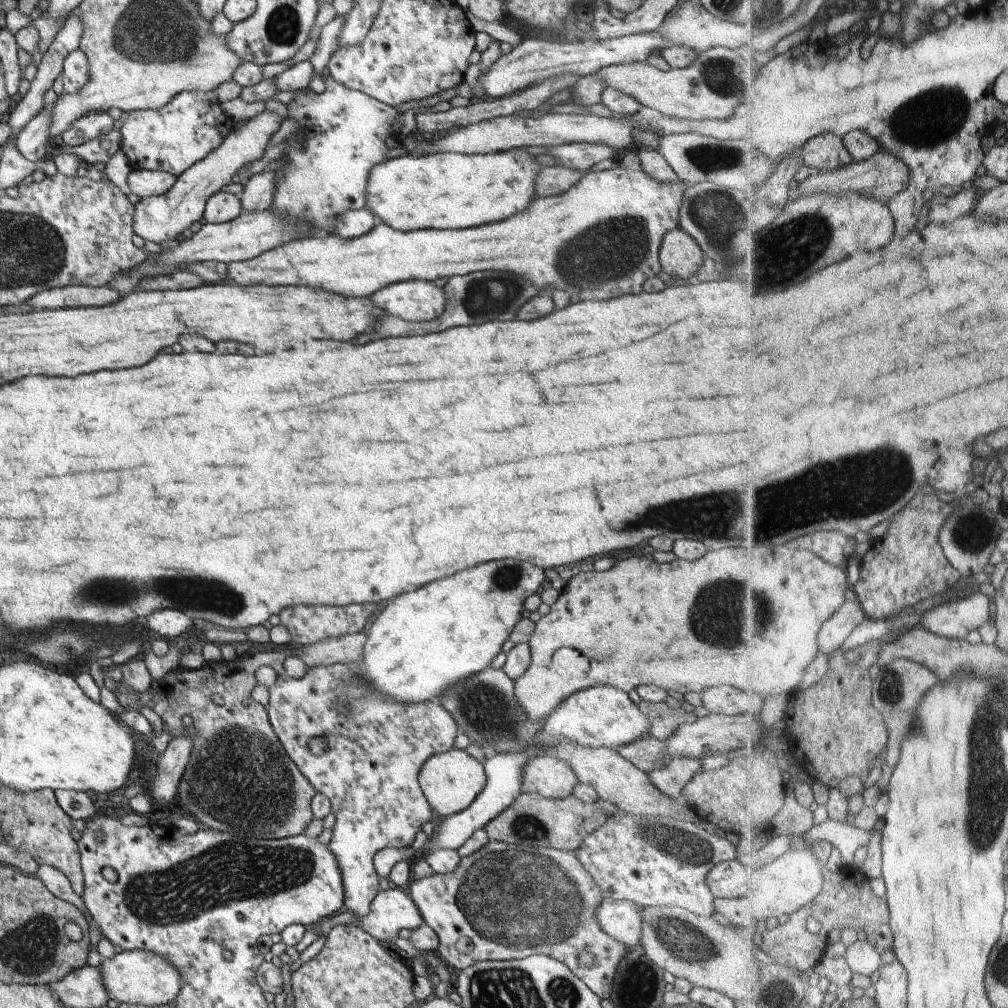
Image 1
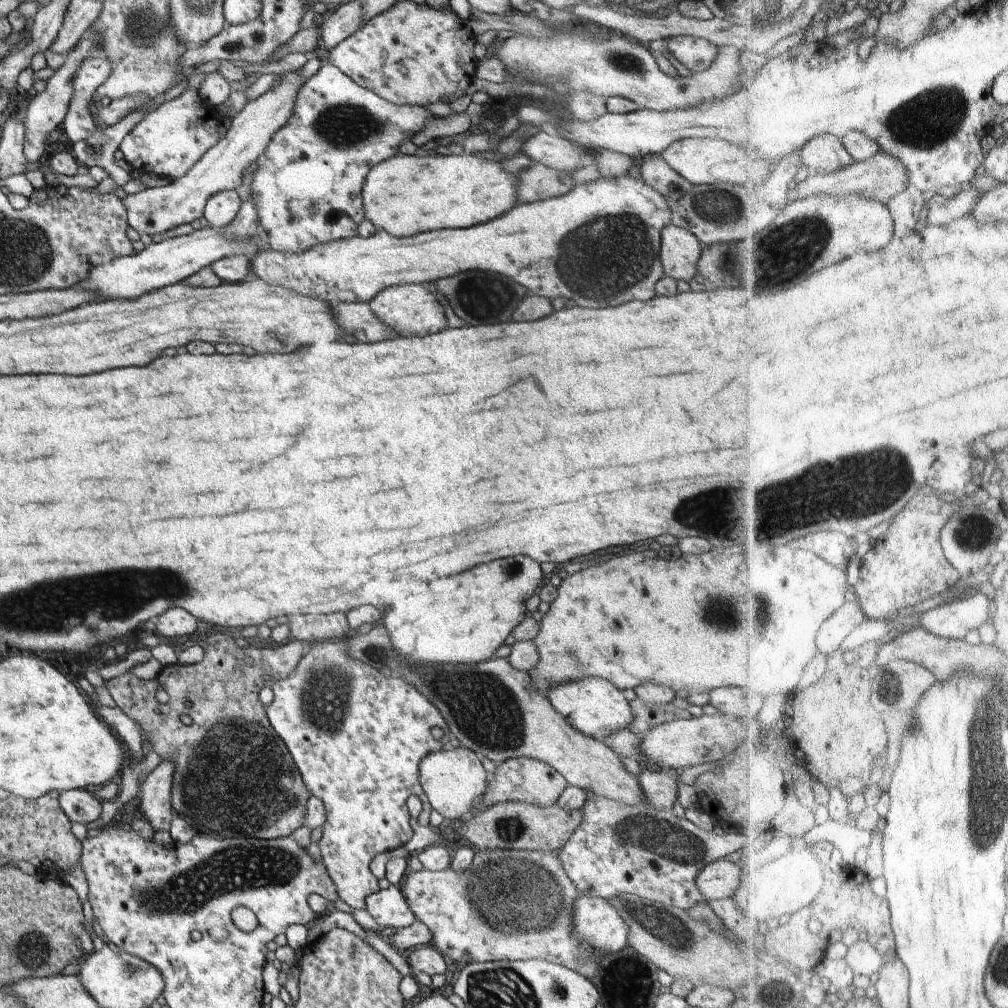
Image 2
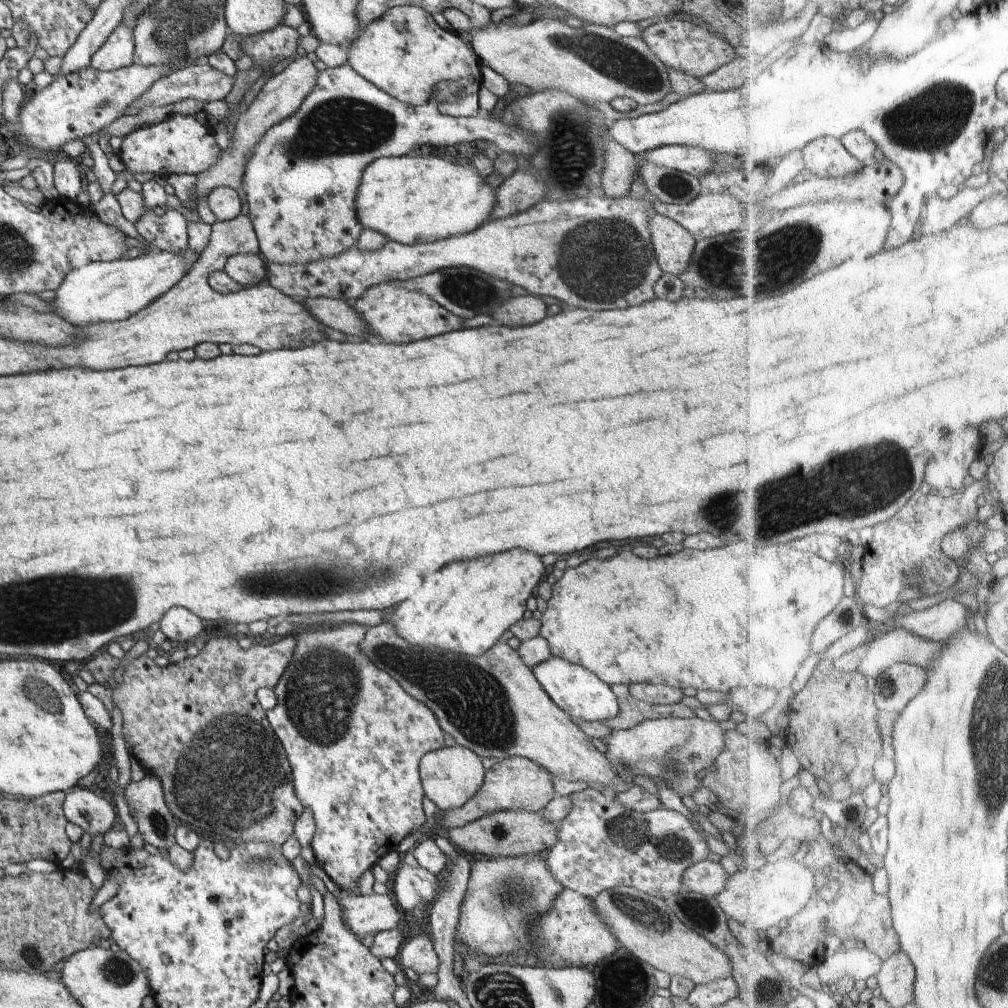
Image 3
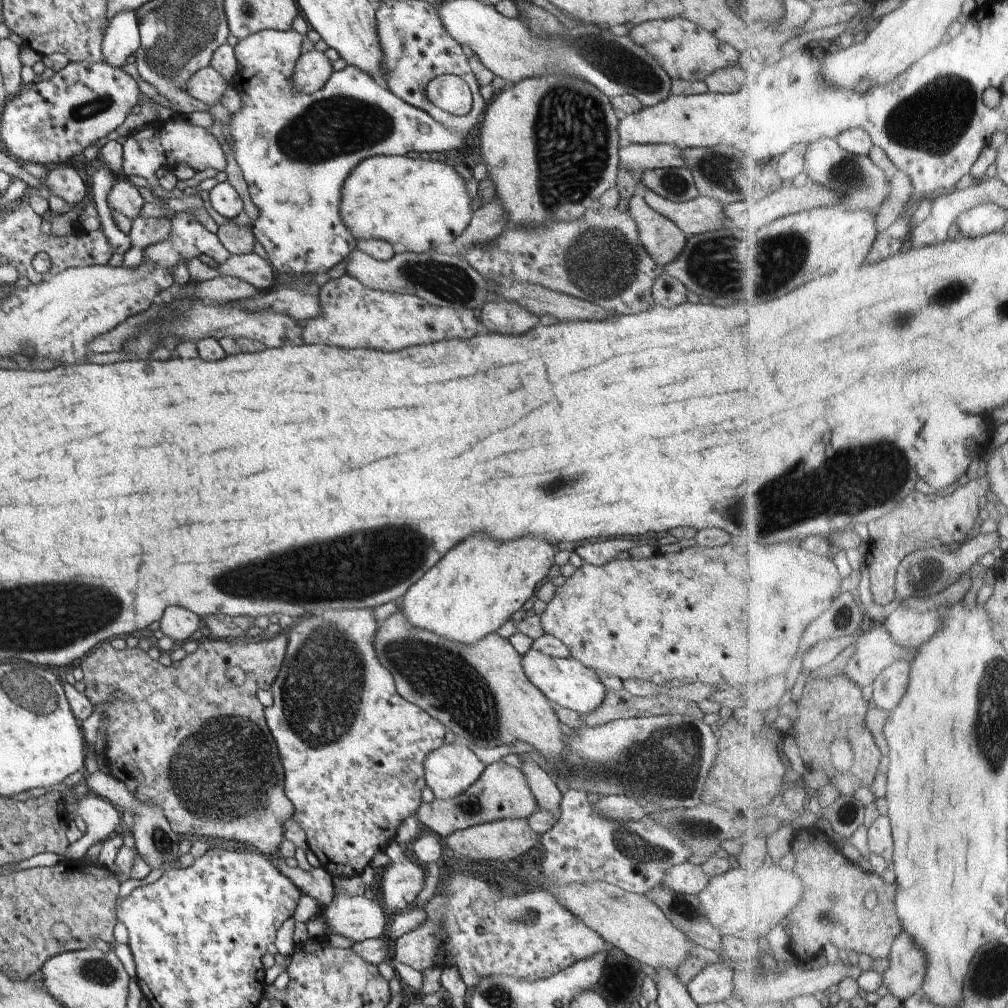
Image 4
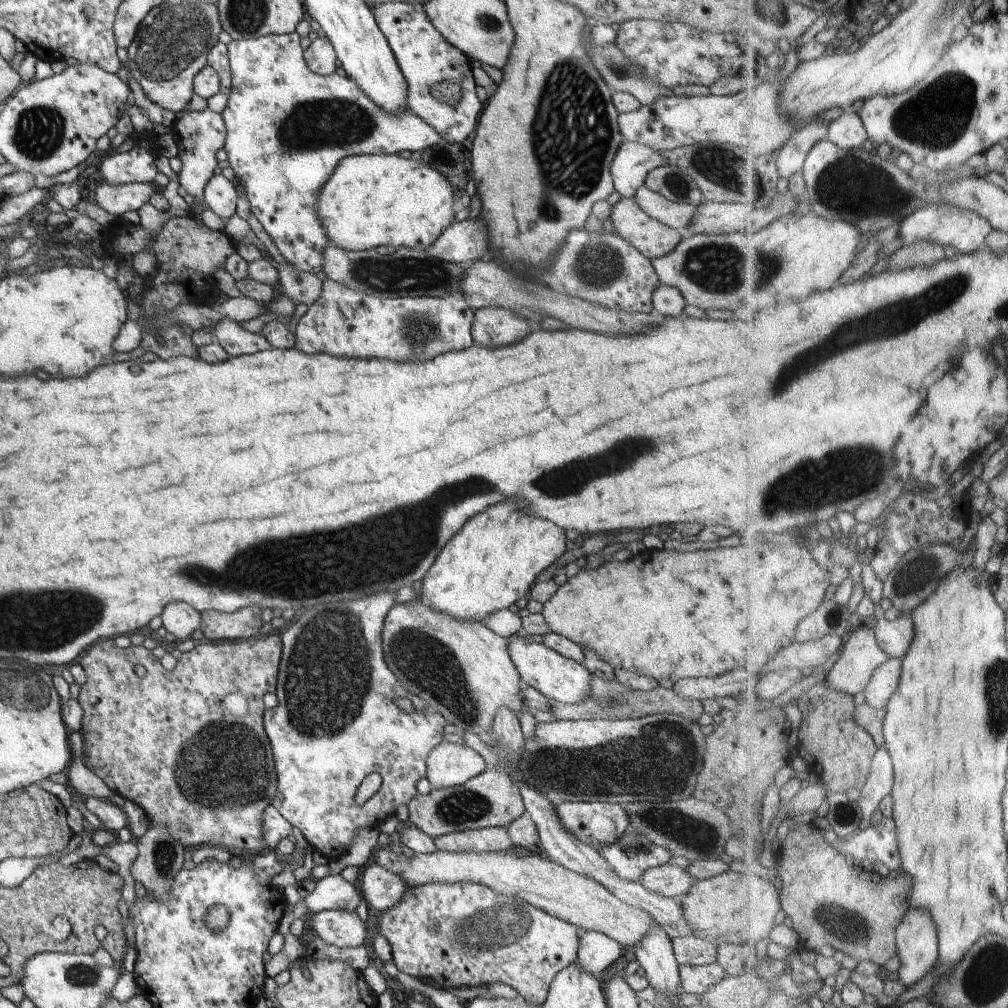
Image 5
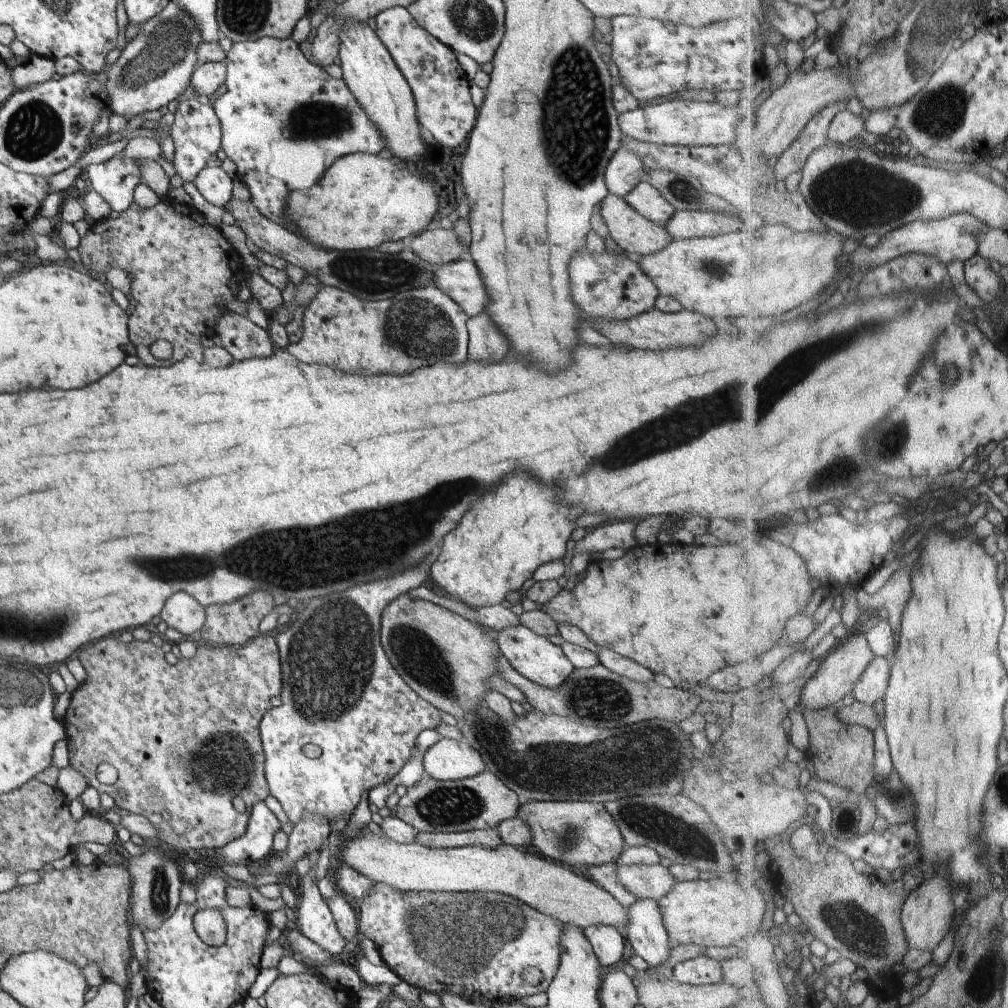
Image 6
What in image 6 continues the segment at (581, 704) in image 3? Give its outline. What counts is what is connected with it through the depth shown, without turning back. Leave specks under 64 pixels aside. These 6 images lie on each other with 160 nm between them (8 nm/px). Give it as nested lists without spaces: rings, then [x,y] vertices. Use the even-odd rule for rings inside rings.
[[[520,622],[516,626],[503,628],[495,635],[500,652],[508,659],[516,672],[536,684],[548,688],[560,686],[576,670],[560,646],[554,645],[547,637],[536,634]]]

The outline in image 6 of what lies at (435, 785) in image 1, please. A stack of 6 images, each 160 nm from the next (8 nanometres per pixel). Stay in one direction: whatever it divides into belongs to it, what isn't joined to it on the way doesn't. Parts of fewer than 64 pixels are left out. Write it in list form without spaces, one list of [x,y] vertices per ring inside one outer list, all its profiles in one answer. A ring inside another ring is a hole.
[[[444,737],[425,752],[423,766],[426,774],[437,781],[462,780],[485,770],[485,762],[475,748]]]

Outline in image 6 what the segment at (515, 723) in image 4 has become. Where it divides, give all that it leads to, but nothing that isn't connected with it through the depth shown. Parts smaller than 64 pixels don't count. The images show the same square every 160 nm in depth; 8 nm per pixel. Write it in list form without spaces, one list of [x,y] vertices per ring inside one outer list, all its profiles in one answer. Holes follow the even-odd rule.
[[[408,593],[401,594],[397,599],[389,602],[381,616],[381,643],[388,660],[402,680],[424,700],[435,706],[440,712],[448,712],[460,720],[467,712],[484,703],[485,694],[492,689],[484,684],[484,680],[497,670],[497,654],[499,646],[495,641],[495,634],[479,625],[470,622],[466,617],[452,612],[443,606],[426,601],[426,599],[412,599]]]

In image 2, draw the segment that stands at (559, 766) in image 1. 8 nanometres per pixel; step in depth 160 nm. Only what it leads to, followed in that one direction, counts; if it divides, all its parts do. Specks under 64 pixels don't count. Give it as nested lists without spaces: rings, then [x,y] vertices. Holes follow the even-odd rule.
[[[530,757],[513,758],[501,762],[500,766],[496,767],[496,771],[488,778],[485,793],[475,803],[478,812],[506,801],[549,807],[556,804],[568,785],[569,782],[564,776],[545,762]]]

